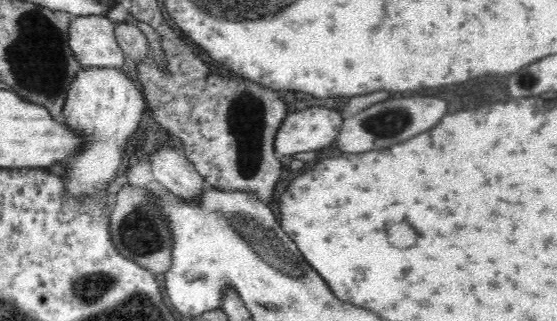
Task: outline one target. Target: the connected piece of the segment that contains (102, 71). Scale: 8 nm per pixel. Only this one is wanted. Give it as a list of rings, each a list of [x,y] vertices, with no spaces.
[[[81,67],[66,96],[60,119],[86,138],[85,146],[68,162],[65,193],[74,200],[85,200],[100,190],[114,188],[117,169],[125,156],[125,146],[144,114],[146,100],[129,75],[115,67]]]

